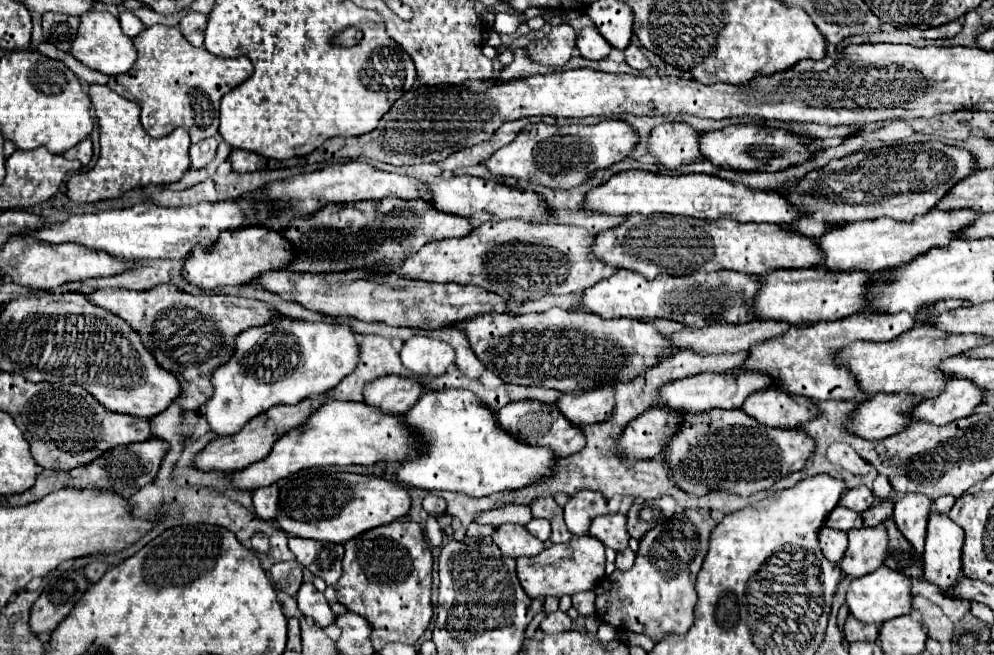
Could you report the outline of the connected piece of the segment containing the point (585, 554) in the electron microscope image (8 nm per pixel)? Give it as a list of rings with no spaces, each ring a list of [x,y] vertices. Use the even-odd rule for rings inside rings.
[[[584,534],[578,538],[572,538],[568,544],[554,544],[550,548],[544,548],[538,556],[530,558],[518,558],[516,560],[516,572],[518,580],[524,588],[524,592],[530,598],[540,596],[574,596],[576,592],[586,592],[596,586],[598,580],[604,578],[604,546],[600,546],[598,540]]]

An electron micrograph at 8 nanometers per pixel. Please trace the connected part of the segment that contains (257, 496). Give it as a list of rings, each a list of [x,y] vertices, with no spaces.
[[[278,486],[254,490],[254,512],[262,520],[274,520],[278,516]]]

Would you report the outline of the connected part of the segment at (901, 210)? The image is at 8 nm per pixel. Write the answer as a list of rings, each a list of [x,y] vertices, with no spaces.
[[[942,142],[900,144],[876,148],[872,152],[856,152],[842,160],[832,160],[824,170],[804,176],[794,190],[786,192],[788,200],[802,210],[802,218],[788,224],[788,230],[806,236],[824,236],[836,222],[858,222],[890,216],[894,220],[914,220],[930,212],[942,196],[960,180],[974,172],[972,156],[962,148]]]

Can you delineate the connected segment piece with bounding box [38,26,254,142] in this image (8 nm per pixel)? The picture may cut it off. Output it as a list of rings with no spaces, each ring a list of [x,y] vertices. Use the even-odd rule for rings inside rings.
[[[166,26],[166,36],[162,34],[158,38],[158,30],[146,28],[134,38],[134,42],[144,44],[144,46],[138,46],[136,64],[120,76],[104,76],[96,70],[88,70],[72,54],[60,52],[56,46],[52,46],[48,42],[42,42],[38,46],[38,50],[42,54],[46,54],[48,58],[66,62],[80,82],[104,84],[110,90],[114,90],[116,94],[120,94],[122,98],[136,102],[141,110],[140,122],[152,138],[168,136],[178,126],[182,126],[184,130],[192,130],[194,126],[198,126],[198,132],[192,132],[192,138],[196,134],[198,142],[204,138],[216,136],[218,134],[220,98],[224,94],[228,94],[230,90],[234,90],[236,86],[240,86],[246,78],[250,78],[250,74],[254,72],[252,62],[246,56],[238,56],[238,58],[212,56],[204,48],[194,48],[182,36],[182,32],[178,28],[168,28],[168,26]],[[196,106],[198,106],[198,120],[196,120]]]

